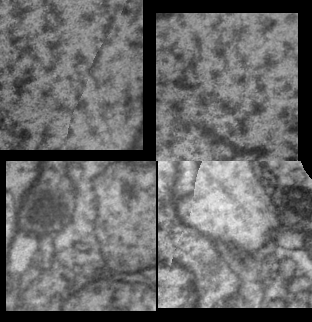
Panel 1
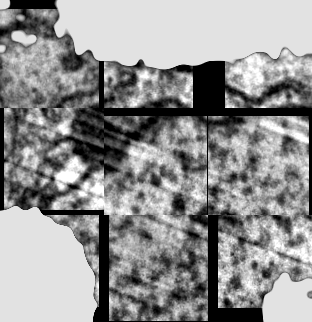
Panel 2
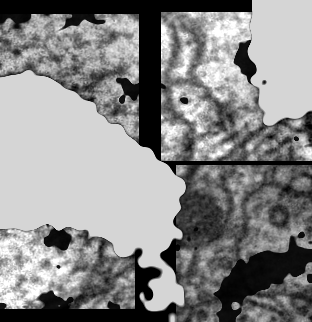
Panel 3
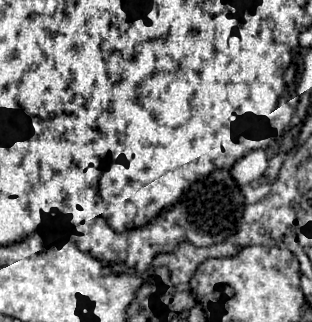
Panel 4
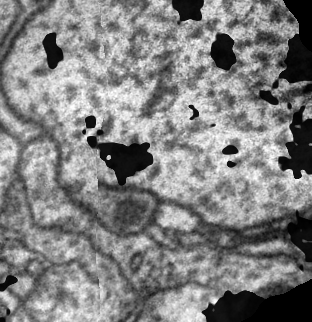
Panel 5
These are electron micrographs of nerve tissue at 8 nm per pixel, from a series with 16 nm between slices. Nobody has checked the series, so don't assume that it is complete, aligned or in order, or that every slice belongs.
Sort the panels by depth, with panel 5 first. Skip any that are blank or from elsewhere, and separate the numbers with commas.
5, 1, 2, 3, 4

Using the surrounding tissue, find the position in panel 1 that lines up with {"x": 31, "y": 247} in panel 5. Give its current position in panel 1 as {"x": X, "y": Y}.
{"x": 261, "y": 294}

